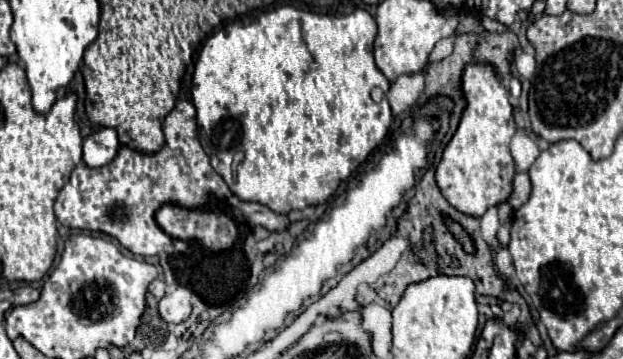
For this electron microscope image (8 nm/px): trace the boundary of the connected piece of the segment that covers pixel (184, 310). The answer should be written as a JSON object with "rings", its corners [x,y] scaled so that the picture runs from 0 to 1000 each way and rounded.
{"rings":[[[284,799],[274,822],[265,822],[255,838],[255,877],[268,900],[291,900],[308,869],[308,811],[300,799]]]}

